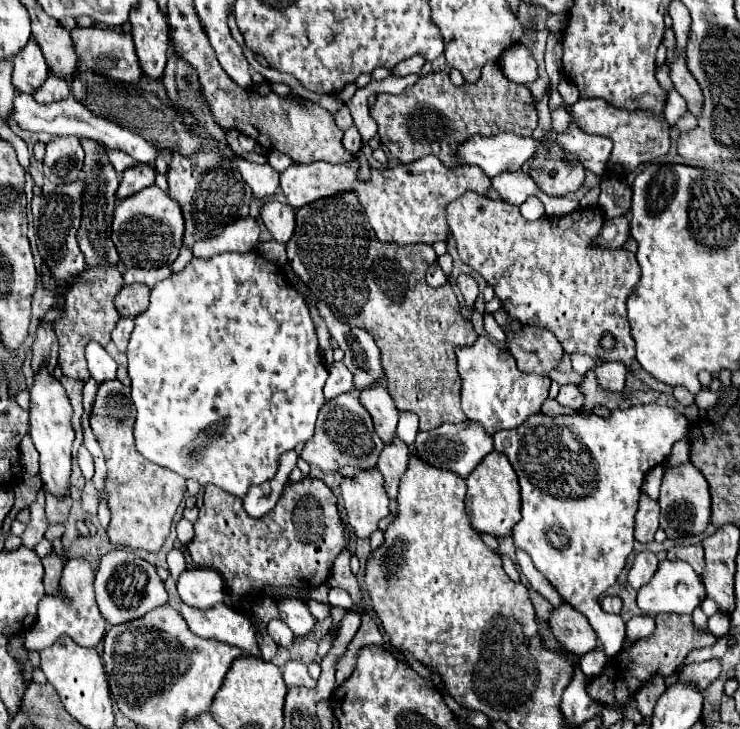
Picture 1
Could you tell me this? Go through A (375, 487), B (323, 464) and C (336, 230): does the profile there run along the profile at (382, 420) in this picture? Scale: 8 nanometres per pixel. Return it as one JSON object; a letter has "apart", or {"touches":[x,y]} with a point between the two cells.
{"A":"apart","B":{"touches":[370,417]},"C":{"touches":[390,396]}}

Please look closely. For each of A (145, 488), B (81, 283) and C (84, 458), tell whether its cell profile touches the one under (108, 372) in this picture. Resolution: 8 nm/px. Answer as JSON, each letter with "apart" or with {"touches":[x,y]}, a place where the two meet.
{"A":{"touches":[107,379]},"B":{"touches":[85,355]},"C":"apart"}

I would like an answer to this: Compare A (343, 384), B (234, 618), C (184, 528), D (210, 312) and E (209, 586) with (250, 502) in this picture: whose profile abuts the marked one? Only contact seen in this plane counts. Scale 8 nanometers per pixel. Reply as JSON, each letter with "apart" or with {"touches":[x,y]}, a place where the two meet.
{"A":"apart","B":"apart","C":"apart","D":{"touches":[273,477]},"E":"apart"}

